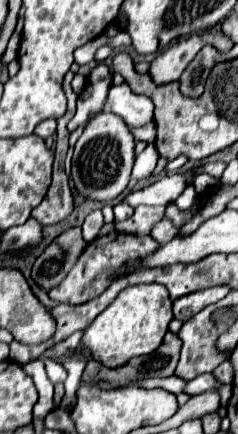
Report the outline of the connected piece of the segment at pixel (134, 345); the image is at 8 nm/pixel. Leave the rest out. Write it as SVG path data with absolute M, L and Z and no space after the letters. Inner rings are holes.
M160 284L128 286L84 330L82 346L90 352L92 360L104 364L106 368L118 368L134 356L152 354L154 348L158 348L158 344L162 344L162 338L168 332L168 324L172 318L174 318L172 300L164 286L160 286Z

